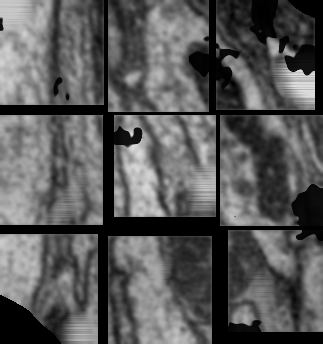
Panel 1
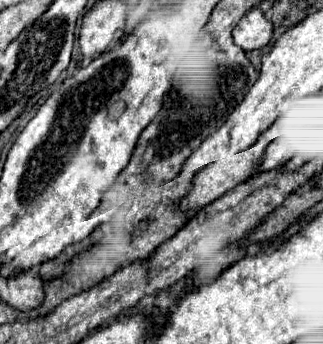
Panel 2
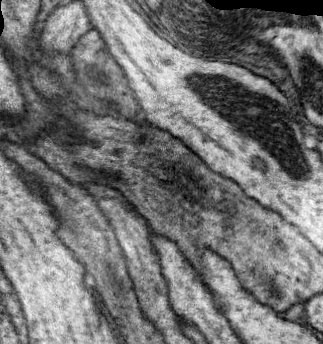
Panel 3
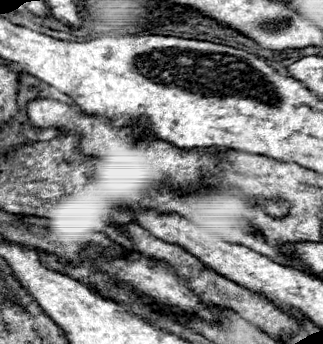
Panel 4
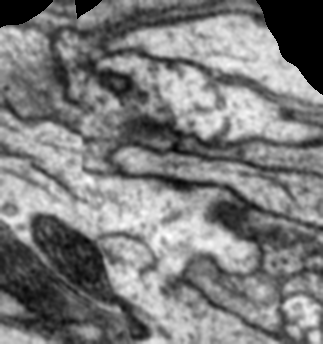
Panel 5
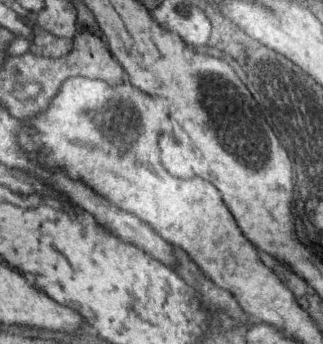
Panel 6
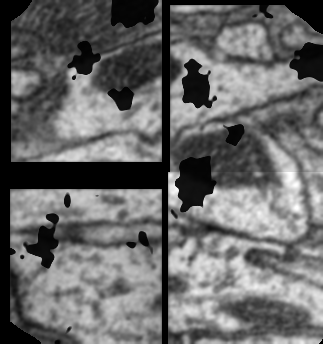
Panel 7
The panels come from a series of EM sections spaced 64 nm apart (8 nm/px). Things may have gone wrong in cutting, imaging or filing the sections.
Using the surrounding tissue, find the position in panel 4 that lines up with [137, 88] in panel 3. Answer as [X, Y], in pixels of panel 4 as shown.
[83, 102]

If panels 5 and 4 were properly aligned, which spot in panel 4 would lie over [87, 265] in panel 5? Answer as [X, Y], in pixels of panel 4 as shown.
[206, 72]

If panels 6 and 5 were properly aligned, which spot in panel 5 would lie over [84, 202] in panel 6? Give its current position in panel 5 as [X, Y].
[193, 160]

